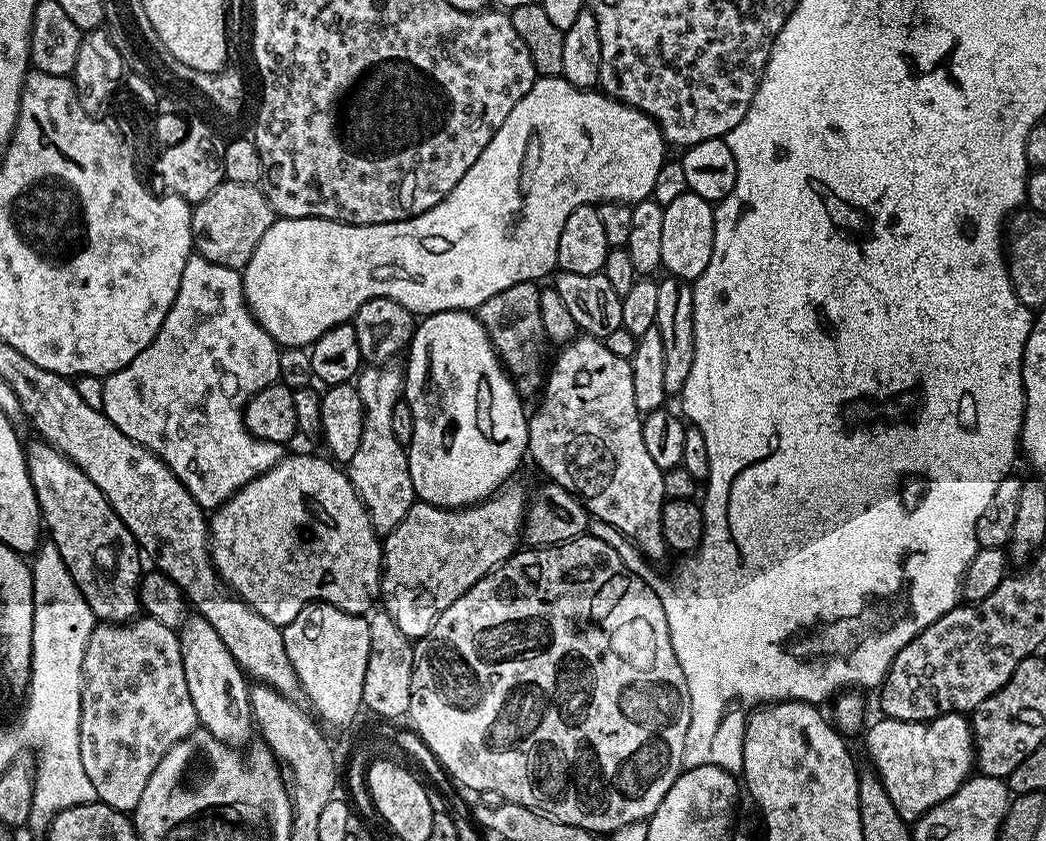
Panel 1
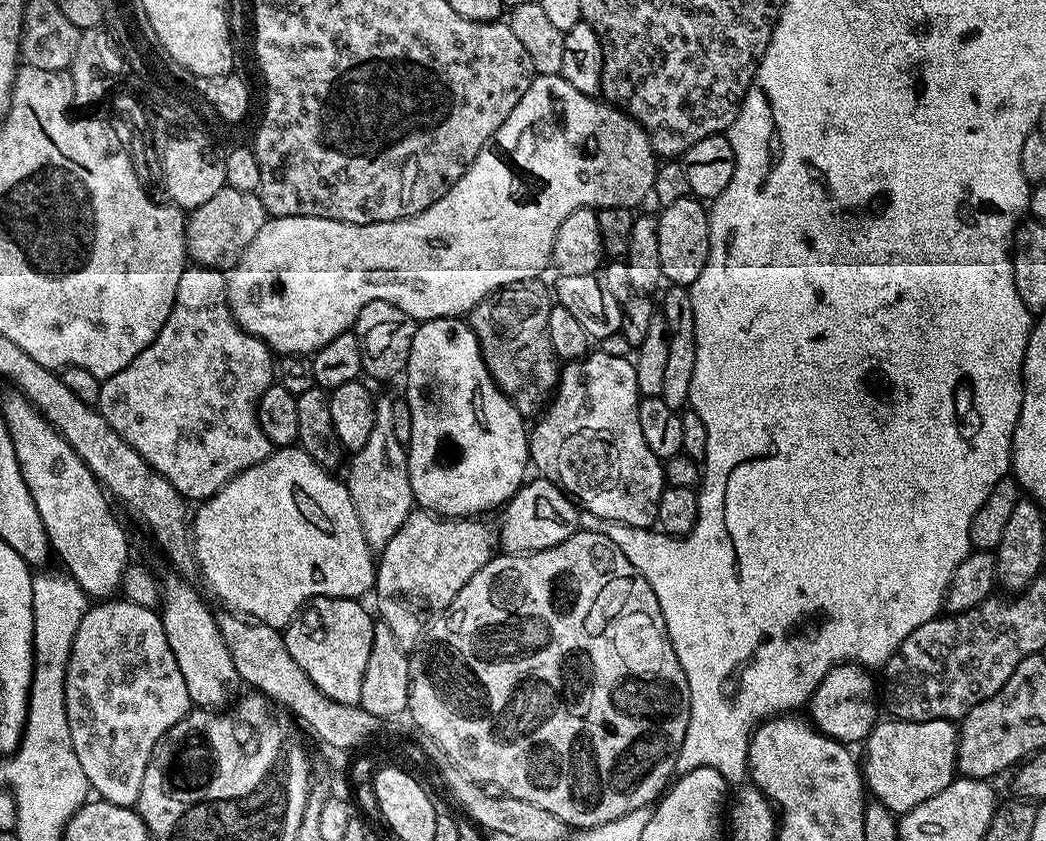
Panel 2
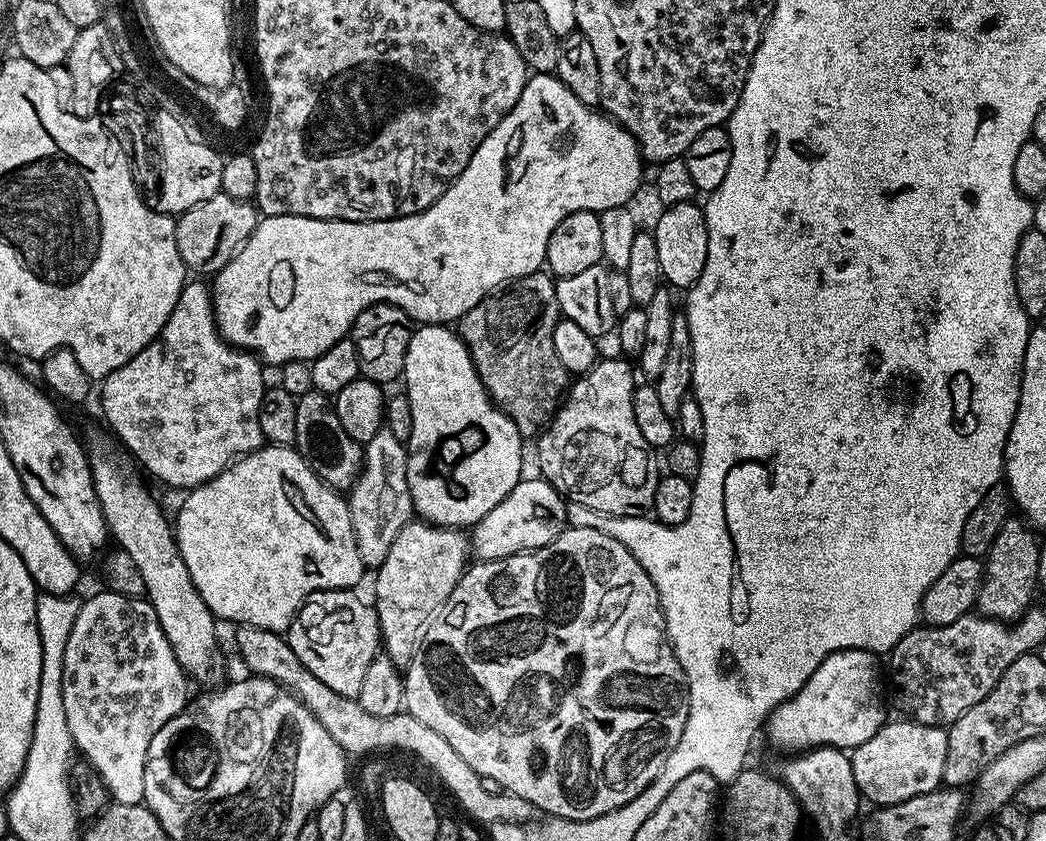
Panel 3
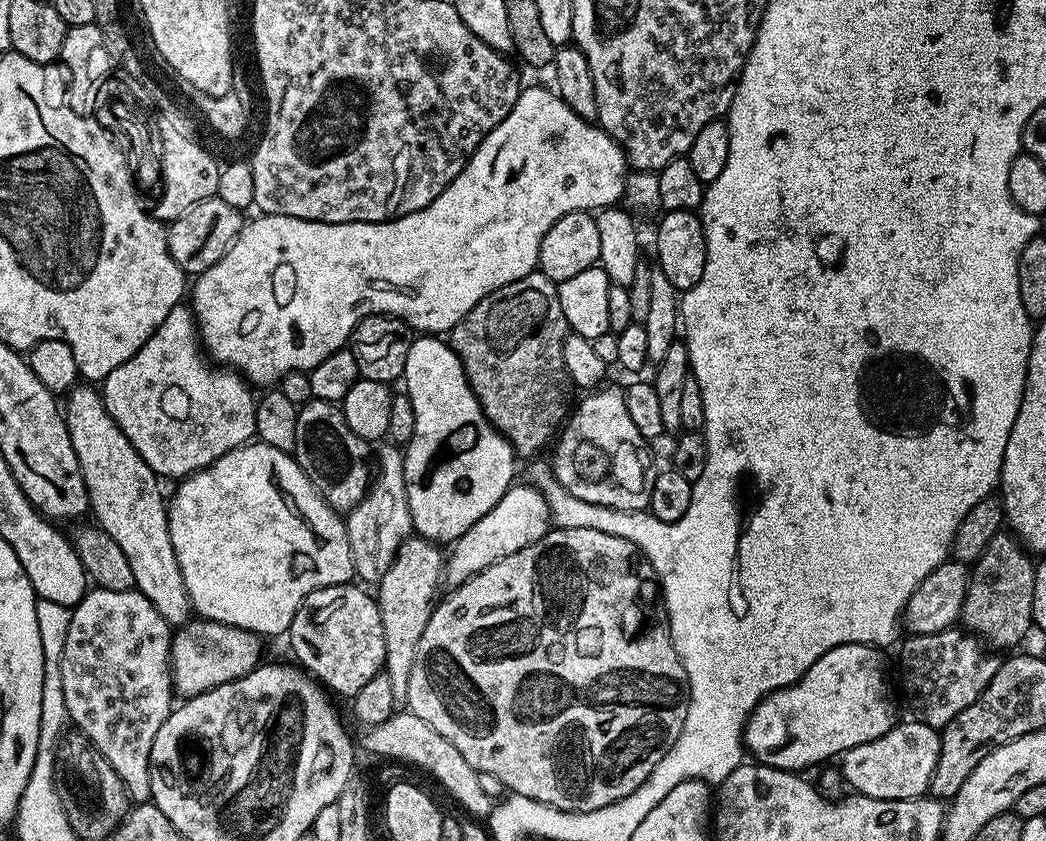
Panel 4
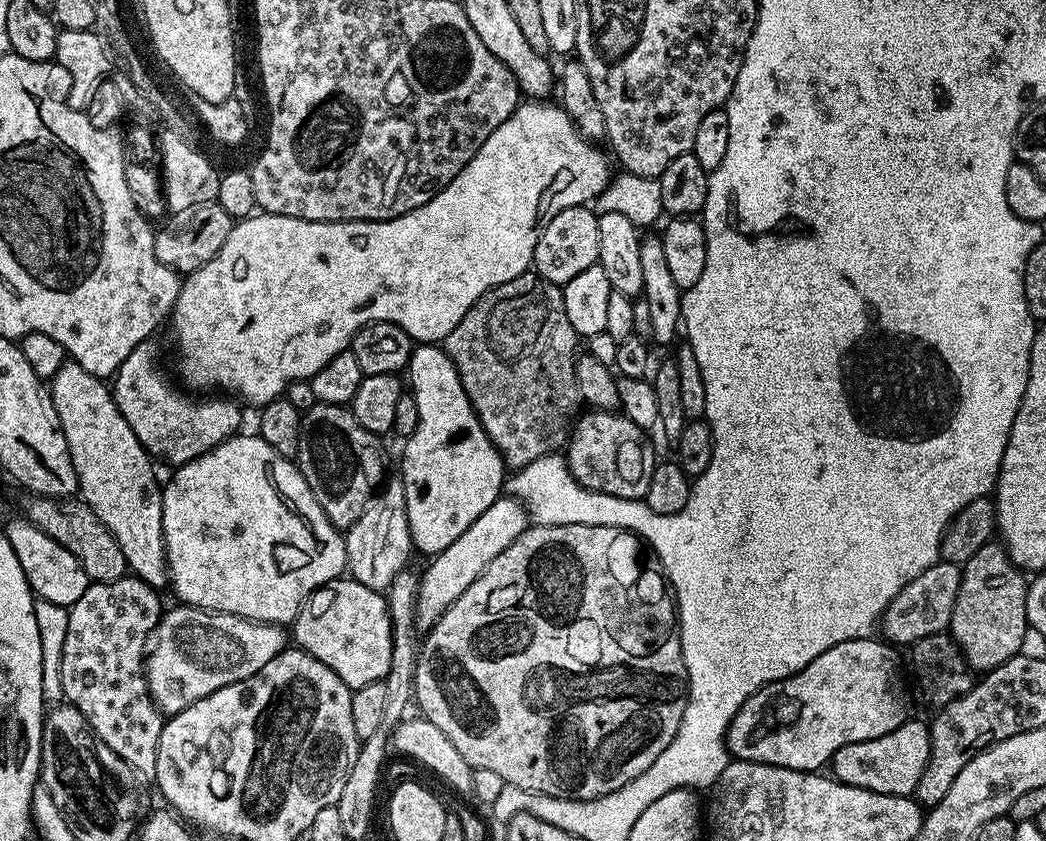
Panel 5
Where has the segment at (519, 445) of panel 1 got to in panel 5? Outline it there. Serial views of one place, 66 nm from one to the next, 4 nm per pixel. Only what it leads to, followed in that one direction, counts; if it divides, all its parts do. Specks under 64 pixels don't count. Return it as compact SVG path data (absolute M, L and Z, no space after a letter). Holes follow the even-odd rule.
M420 344L419 346L413 347L412 357L408 359L406 380L410 385L410 395L414 398L414 402L418 402L418 426L414 430L414 434L407 437L405 444L408 445L404 448L404 473L402 473L402 479L404 489L406 490L406 514L408 515L408 525L410 526L410 534L412 535L413 549L415 549L417 553L425 552L425 557L431 558L437 556L442 550L446 550L446 546L450 546L450 542L454 542L454 538L458 538L458 534L462 534L468 529L474 522L474 518L478 518L478 514L482 514L482 510L489 508L495 500L501 499L502 489L506 484L506 469L504 467L504 460L498 454L496 447L490 442L486 430L482 430L480 420L476 417L476 412L472 409L470 398L458 378L458 370L443 347L437 346L436 344Z

